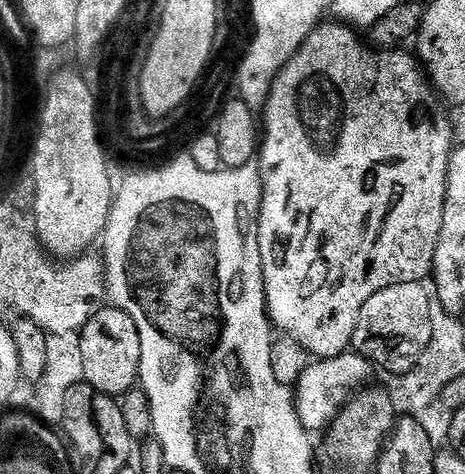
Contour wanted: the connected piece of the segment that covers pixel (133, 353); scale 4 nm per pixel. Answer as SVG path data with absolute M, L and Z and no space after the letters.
M106 305L84 326L81 334L83 378L103 395L122 397L139 382L141 333L130 314L120 307Z

